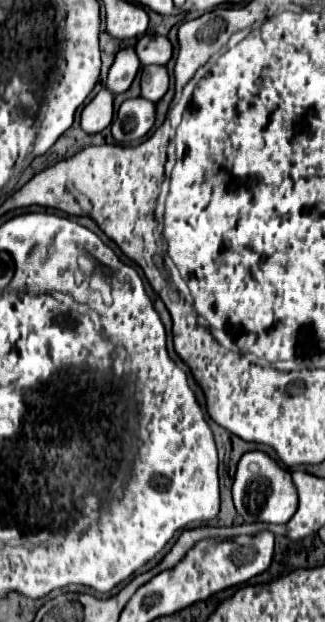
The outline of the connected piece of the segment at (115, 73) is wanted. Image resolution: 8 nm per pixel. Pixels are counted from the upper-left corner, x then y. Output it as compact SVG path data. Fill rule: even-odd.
M133 48L119 50L115 56L115 62L109 70L109 76L105 80L105 88L113 94L125 92L131 86L131 82L135 80L137 70L139 70L139 58L137 58L135 50Z

